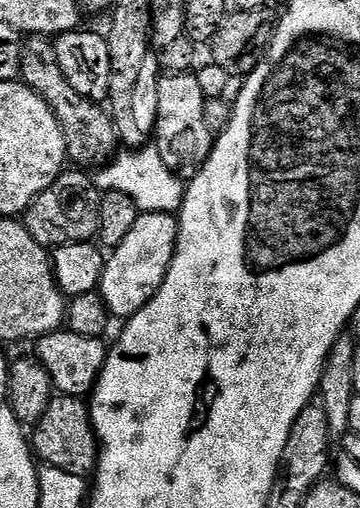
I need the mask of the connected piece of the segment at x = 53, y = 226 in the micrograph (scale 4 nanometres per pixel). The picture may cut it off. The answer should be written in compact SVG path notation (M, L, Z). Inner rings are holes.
M67 168L29 204L21 221L29 236L44 248L92 241L99 233L99 200L101 191L95 187L90 173L79 168Z

